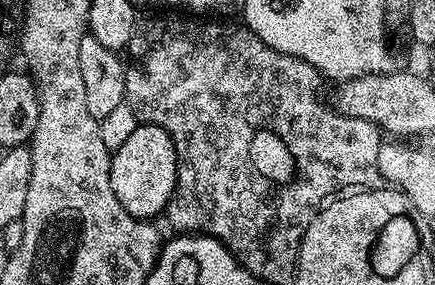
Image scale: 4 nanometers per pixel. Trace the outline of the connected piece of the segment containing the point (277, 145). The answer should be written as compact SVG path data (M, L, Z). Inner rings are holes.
M174 16L178 18L146 18L134 27L134 35L128 47L126 62L126 101L134 109L139 123L159 125L166 129L168 136L175 144L175 154L178 157L178 179L175 182L174 194L164 211L164 218L170 221L174 232L187 234L209 234L219 242L234 244L237 238L242 238L254 226L254 218L258 222L267 222L270 226L278 226L282 234L295 230L295 235L301 236L312 218L317 216L321 204L328 197L339 193L339 188L346 192L359 190L376 190L383 185L384 179L380 172L378 157L384 141L383 131L372 125L368 120L360 120L356 116L344 116L318 95L318 89L324 83L324 75L312 64L300 60L296 56L288 56L284 52L276 52L260 36L250 31L249 26L239 24L233 26L230 20L203 20L198 16Z

